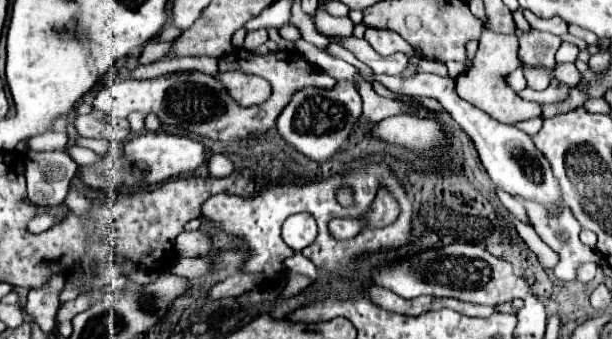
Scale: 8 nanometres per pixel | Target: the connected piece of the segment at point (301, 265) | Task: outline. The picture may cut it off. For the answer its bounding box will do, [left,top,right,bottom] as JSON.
[284,253,318,279]

